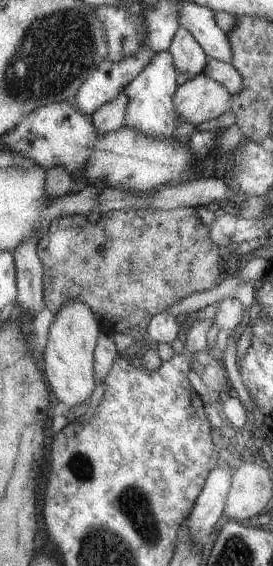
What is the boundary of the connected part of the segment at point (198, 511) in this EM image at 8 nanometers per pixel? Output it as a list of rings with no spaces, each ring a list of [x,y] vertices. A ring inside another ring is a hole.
[[[229,467],[213,468],[208,475],[205,487],[186,519],[186,528],[190,528],[192,536],[196,536],[196,544],[207,542],[214,525],[223,515],[232,475],[233,470]]]

